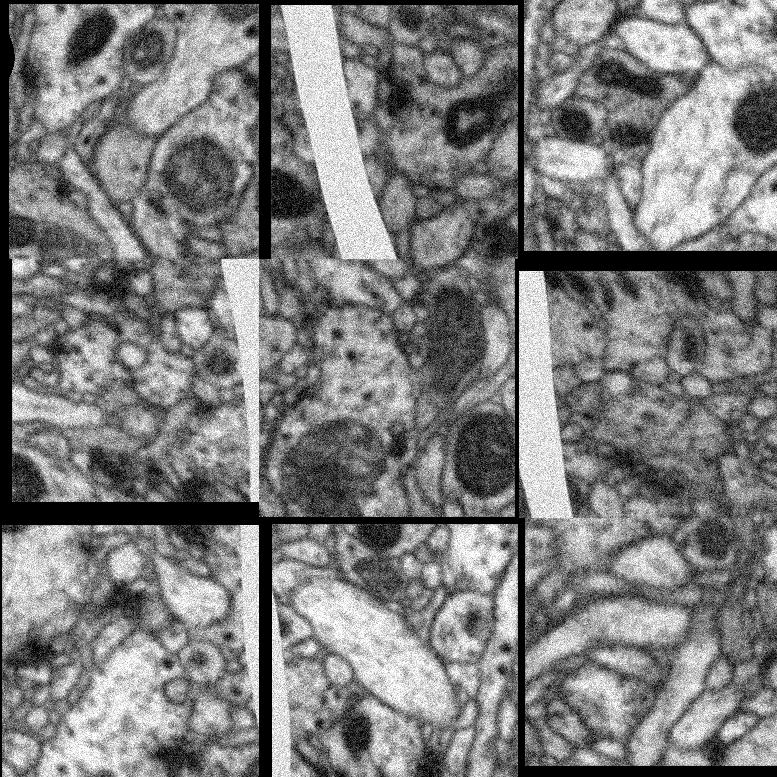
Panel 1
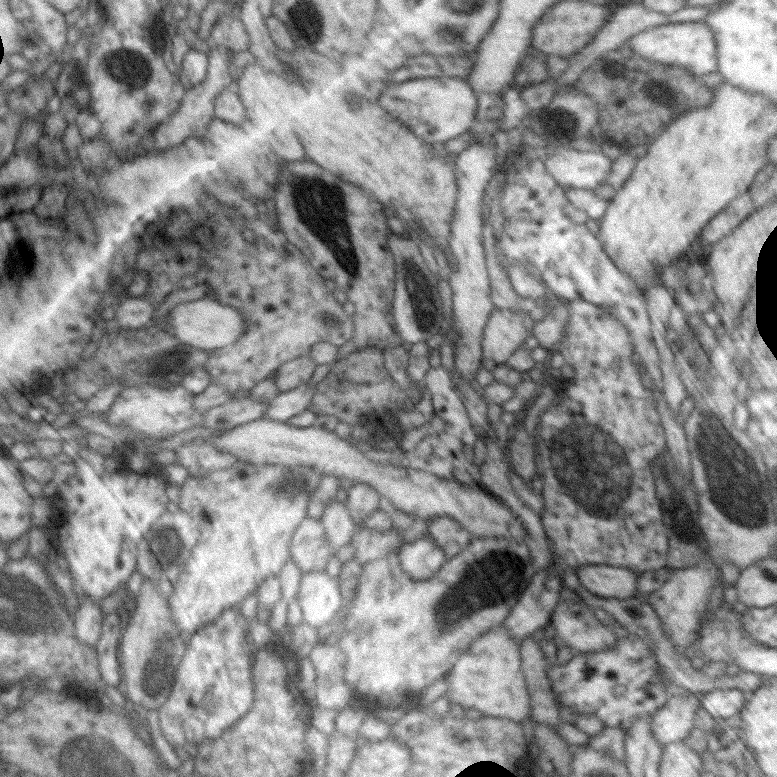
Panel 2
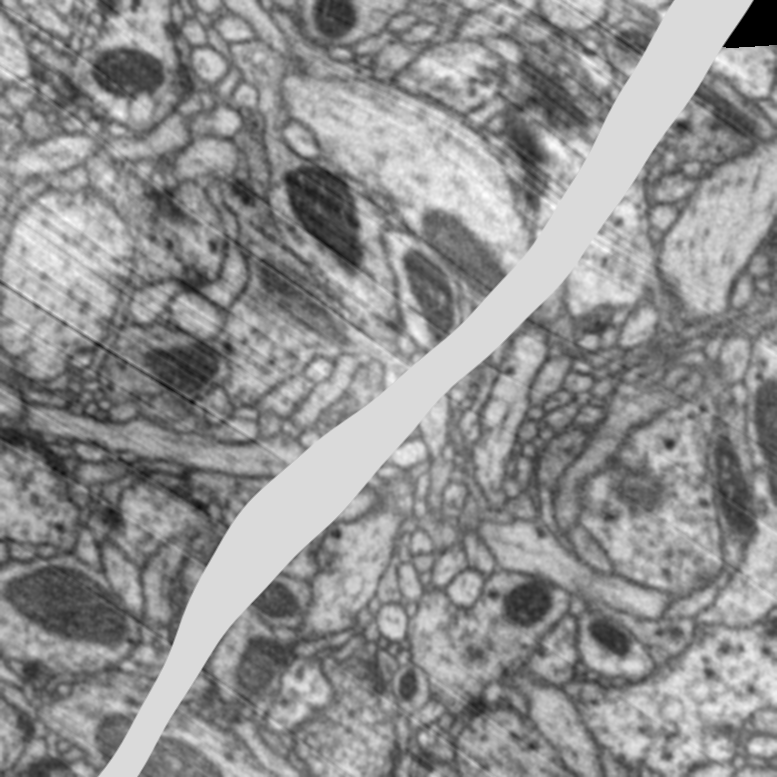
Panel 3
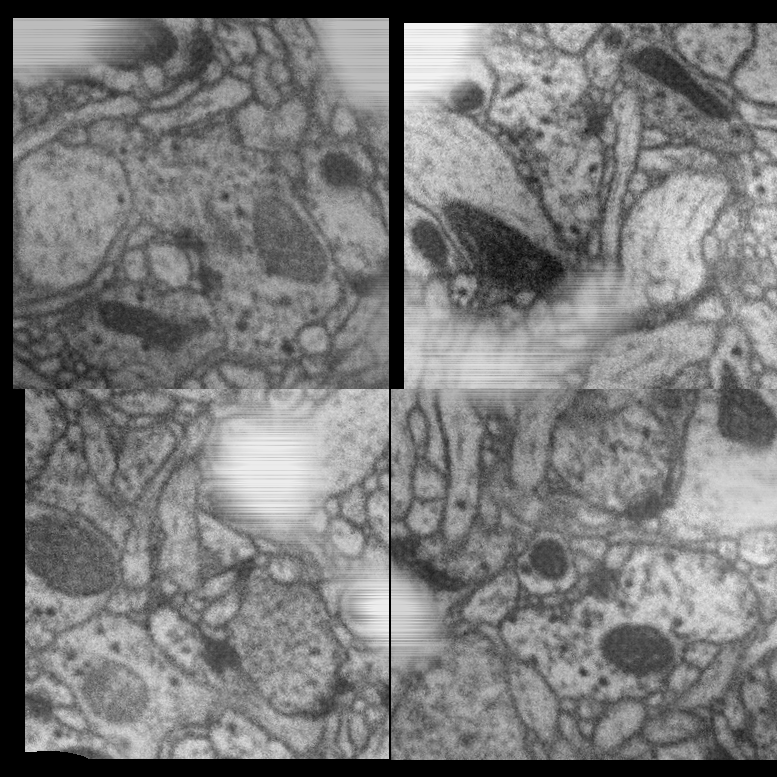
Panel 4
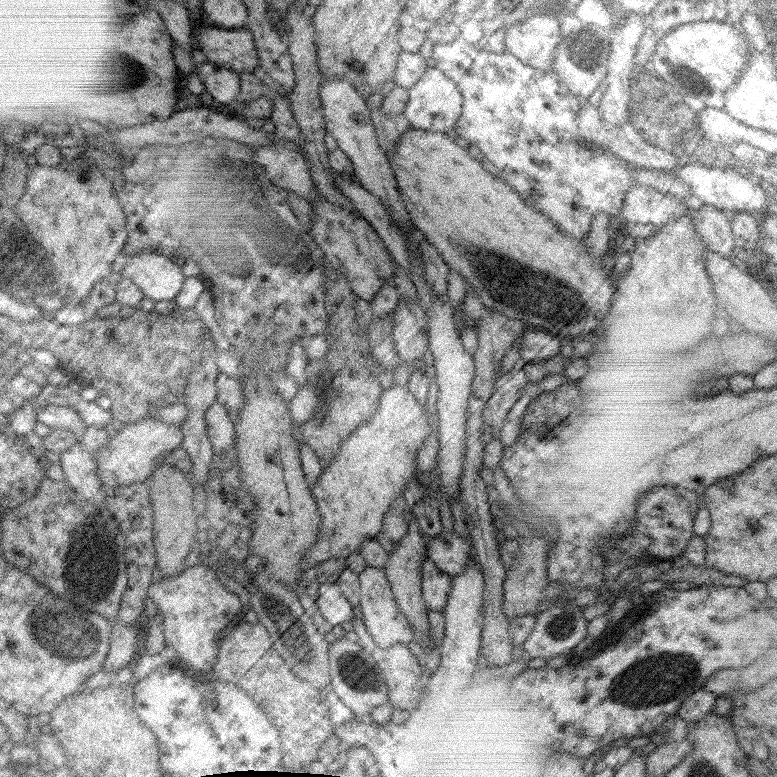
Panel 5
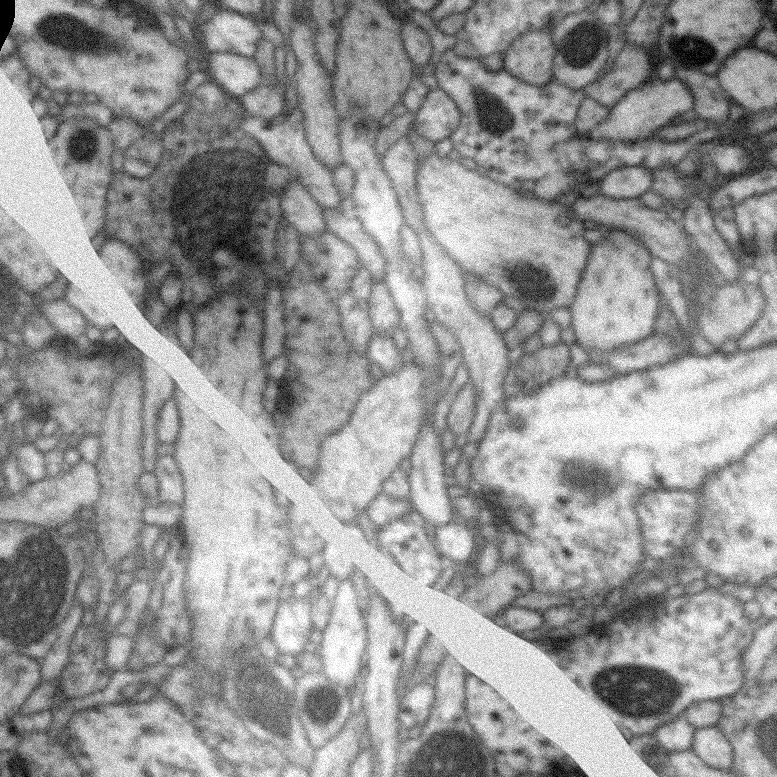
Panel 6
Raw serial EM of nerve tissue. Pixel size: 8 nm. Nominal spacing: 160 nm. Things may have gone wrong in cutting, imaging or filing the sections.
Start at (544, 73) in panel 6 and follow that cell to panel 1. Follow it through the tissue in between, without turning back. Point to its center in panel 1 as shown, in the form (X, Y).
(585, 19)

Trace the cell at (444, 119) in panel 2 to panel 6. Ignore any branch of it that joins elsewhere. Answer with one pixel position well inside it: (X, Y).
(438, 119)

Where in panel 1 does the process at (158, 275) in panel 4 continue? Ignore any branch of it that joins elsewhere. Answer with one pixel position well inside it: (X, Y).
(197, 601)

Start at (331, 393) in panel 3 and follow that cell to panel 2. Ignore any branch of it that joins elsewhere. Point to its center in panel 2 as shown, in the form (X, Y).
(287, 404)

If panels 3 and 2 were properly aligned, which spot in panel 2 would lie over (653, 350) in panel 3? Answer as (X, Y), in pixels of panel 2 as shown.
(588, 336)

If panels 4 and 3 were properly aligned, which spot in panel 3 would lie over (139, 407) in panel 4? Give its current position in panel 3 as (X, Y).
(141, 473)

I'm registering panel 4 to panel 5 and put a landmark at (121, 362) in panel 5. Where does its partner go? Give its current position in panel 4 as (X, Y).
(114, 338)

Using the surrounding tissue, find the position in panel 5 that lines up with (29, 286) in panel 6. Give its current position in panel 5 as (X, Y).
(77, 264)

